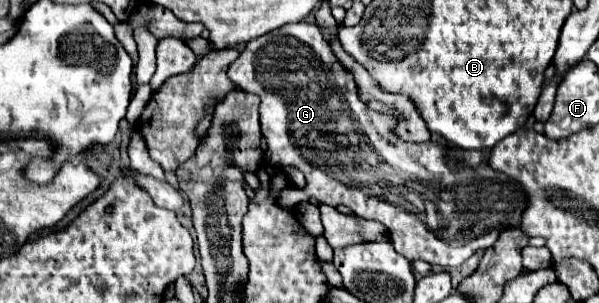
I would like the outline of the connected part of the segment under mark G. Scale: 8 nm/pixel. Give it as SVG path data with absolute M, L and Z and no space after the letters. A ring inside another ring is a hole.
M283 25L283 37L279 37L277 29L249 41L237 61L229 65L229 79L239 89L261 97L261 133L269 143L265 159L279 169L293 165L305 175L307 185L303 189L286 192L285 188L281 192L280 206L294 207L311 199L331 207L345 205L355 215L381 223L395 249L409 261L421 259L443 269L461 265L475 251L491 247L499 239L499 233L519 225L523 209L527 209L527 195L517 181L511 181L511 177L491 169L487 163L477 169L459 163L449 165L447 149L451 145L441 137L427 143L403 141L395 133L395 117L375 113L359 99L353 75L337 61L327 45L317 25L309 25L309 31L307 25Z

